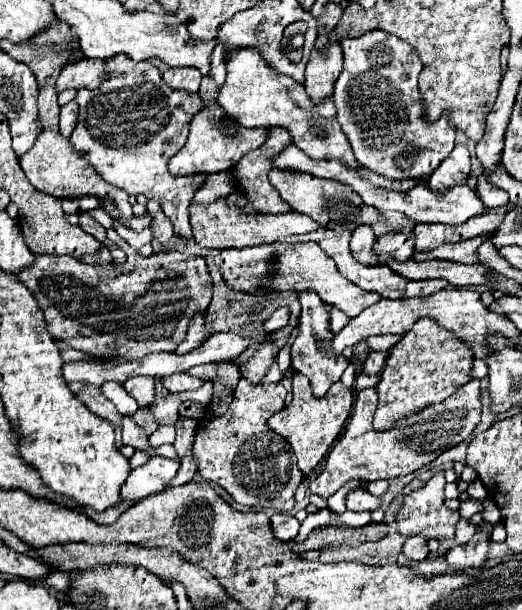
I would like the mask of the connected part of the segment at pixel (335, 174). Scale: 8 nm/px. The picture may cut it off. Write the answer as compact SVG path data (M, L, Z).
M289 144L281 154L277 154L275 160L273 160L273 166L279 168L279 170L297 170L297 172L307 172L307 174L319 176L319 178L337 180L341 184L351 186L351 190L355 190L367 206L375 206L381 212L387 212L387 210L403 212L413 222L425 222L425 224L461 224L461 222L467 222L467 218L473 218L473 216L481 214L483 210L487 210L483 206L483 202L479 200L479 196L467 184L455 186L447 194L437 194L433 190L427 190L425 184L419 184L419 186L415 186L415 188L411 188L407 192L395 192L395 190L387 190L387 188L371 184L369 180L361 178L355 168L343 166L343 162L335 162L335 160L331 160L331 162L317 162L317 160L309 158L307 154L303 154L303 150L299 150L295 144Z

